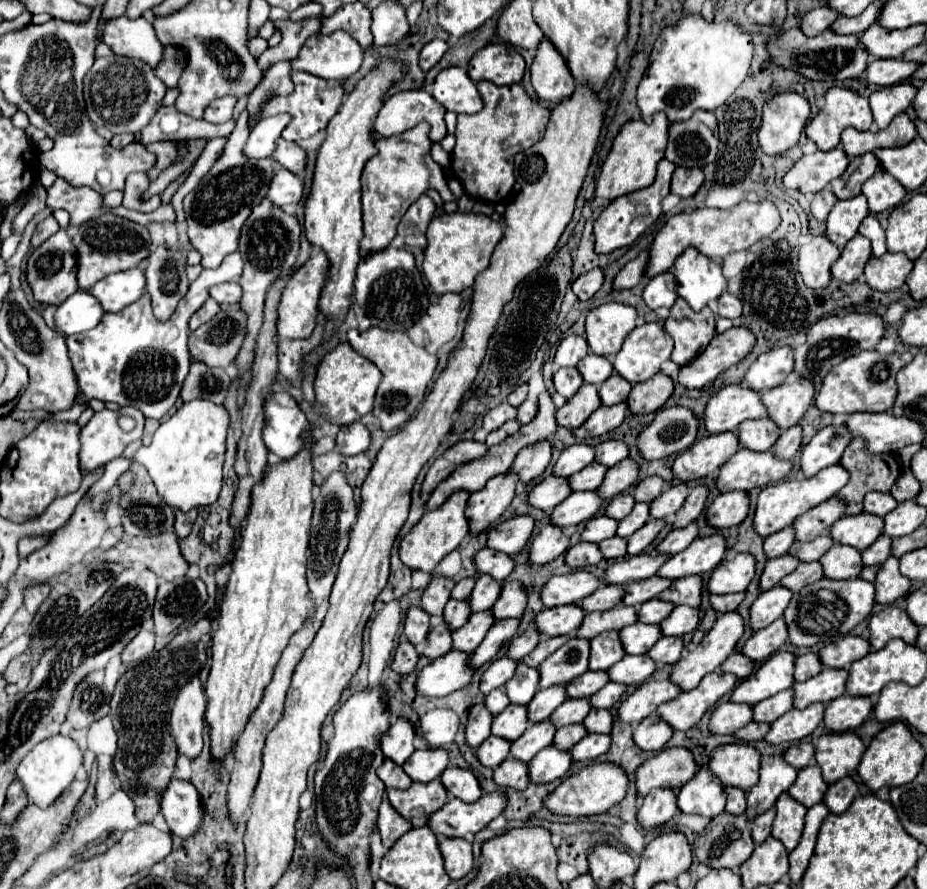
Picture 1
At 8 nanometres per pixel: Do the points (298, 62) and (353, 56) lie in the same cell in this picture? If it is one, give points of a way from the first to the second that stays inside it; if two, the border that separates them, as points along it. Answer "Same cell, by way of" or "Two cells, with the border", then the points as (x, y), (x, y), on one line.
Same cell, by way of (351, 60)

